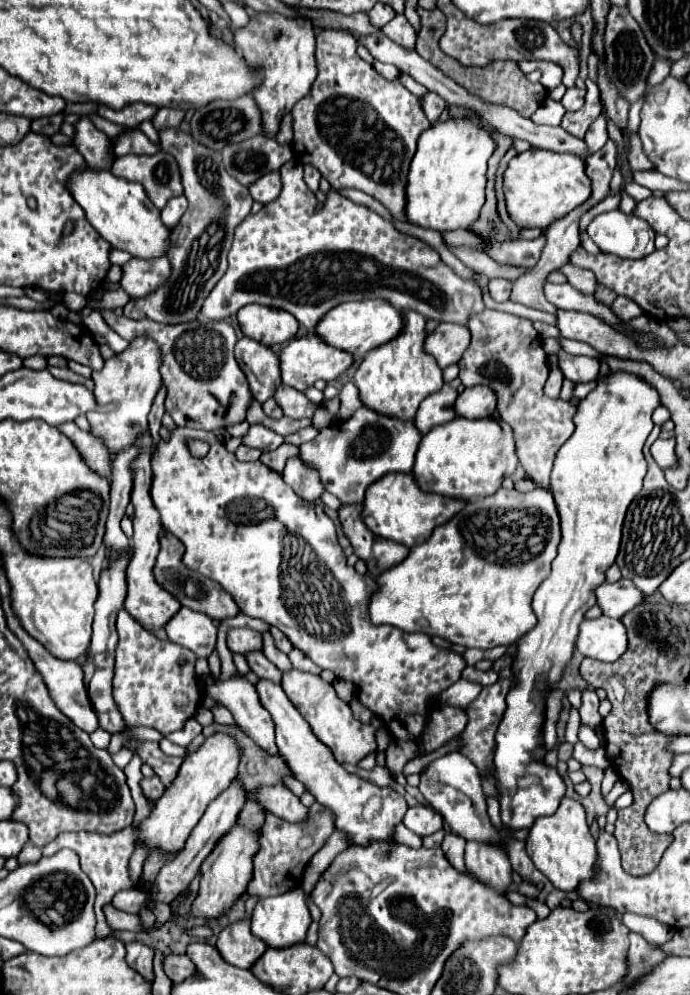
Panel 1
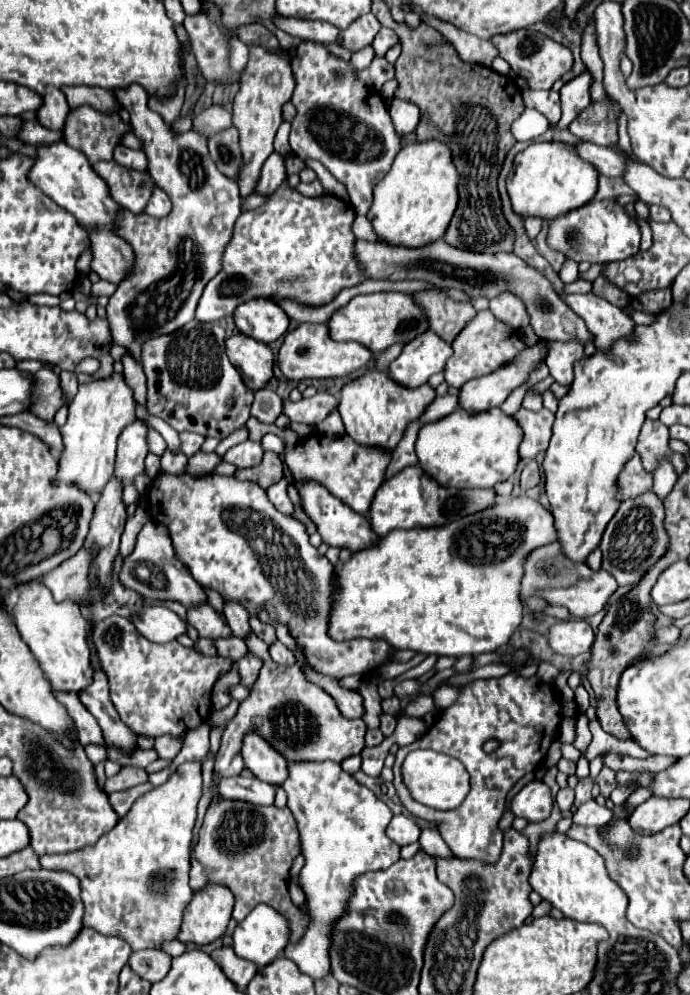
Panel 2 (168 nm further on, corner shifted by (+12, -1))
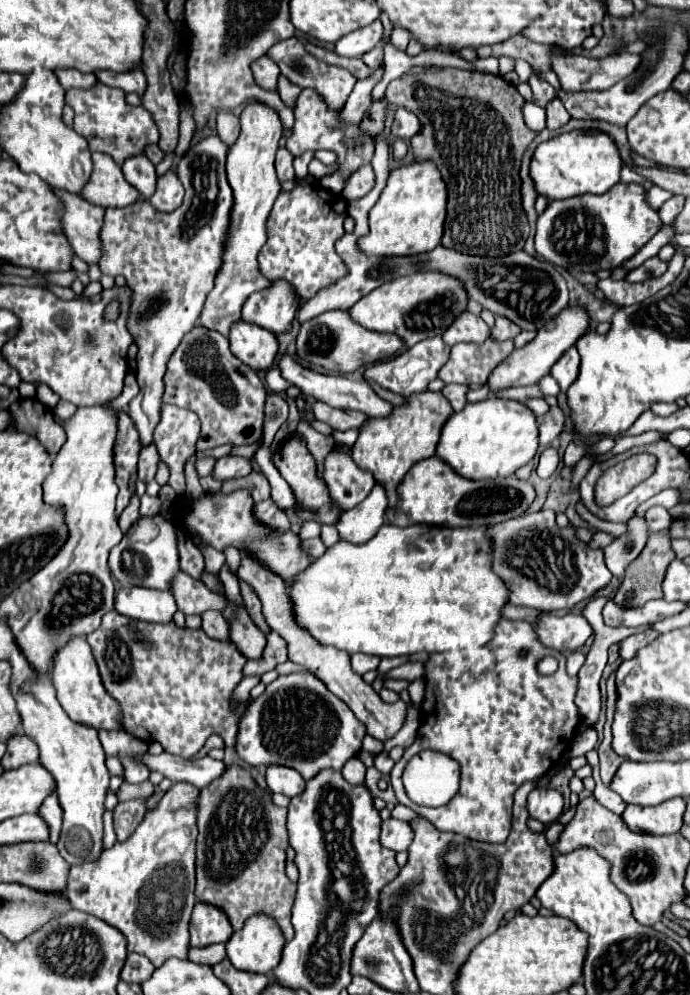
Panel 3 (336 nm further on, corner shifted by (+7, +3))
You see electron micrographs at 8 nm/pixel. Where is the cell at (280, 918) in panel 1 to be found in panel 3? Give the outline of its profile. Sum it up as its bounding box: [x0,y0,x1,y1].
[227,914,285,974]

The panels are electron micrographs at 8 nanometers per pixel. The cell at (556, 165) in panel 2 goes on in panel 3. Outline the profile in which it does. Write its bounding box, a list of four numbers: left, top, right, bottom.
[531,130,623,200]

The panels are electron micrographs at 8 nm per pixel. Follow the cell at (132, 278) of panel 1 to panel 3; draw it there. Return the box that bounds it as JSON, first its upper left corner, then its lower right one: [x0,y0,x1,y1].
[53,190,103,264]

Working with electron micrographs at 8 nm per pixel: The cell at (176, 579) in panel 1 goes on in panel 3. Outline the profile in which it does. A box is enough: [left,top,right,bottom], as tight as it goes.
[109,516,179,590]

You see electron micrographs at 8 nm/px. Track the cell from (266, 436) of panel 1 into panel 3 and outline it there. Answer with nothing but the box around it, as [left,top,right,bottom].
[211,456,251,482]

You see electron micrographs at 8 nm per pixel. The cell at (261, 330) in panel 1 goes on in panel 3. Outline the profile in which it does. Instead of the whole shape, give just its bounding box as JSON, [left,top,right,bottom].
[243,280,299,334]

